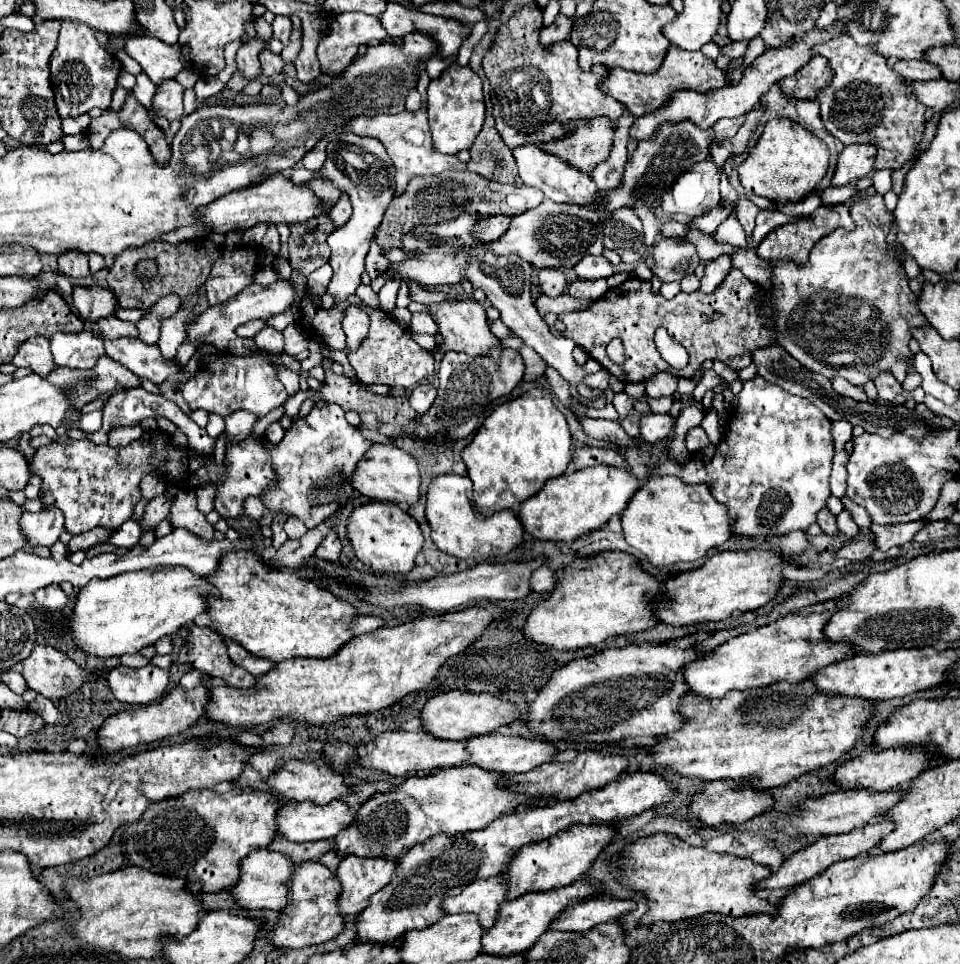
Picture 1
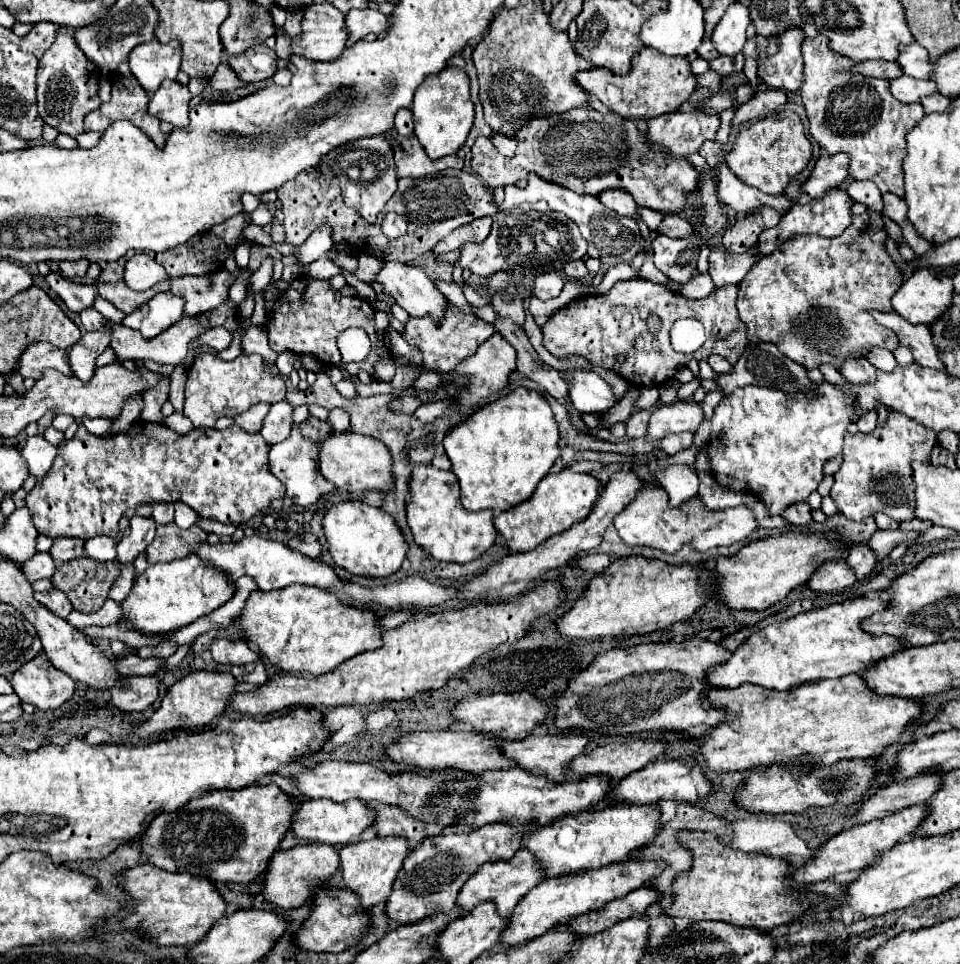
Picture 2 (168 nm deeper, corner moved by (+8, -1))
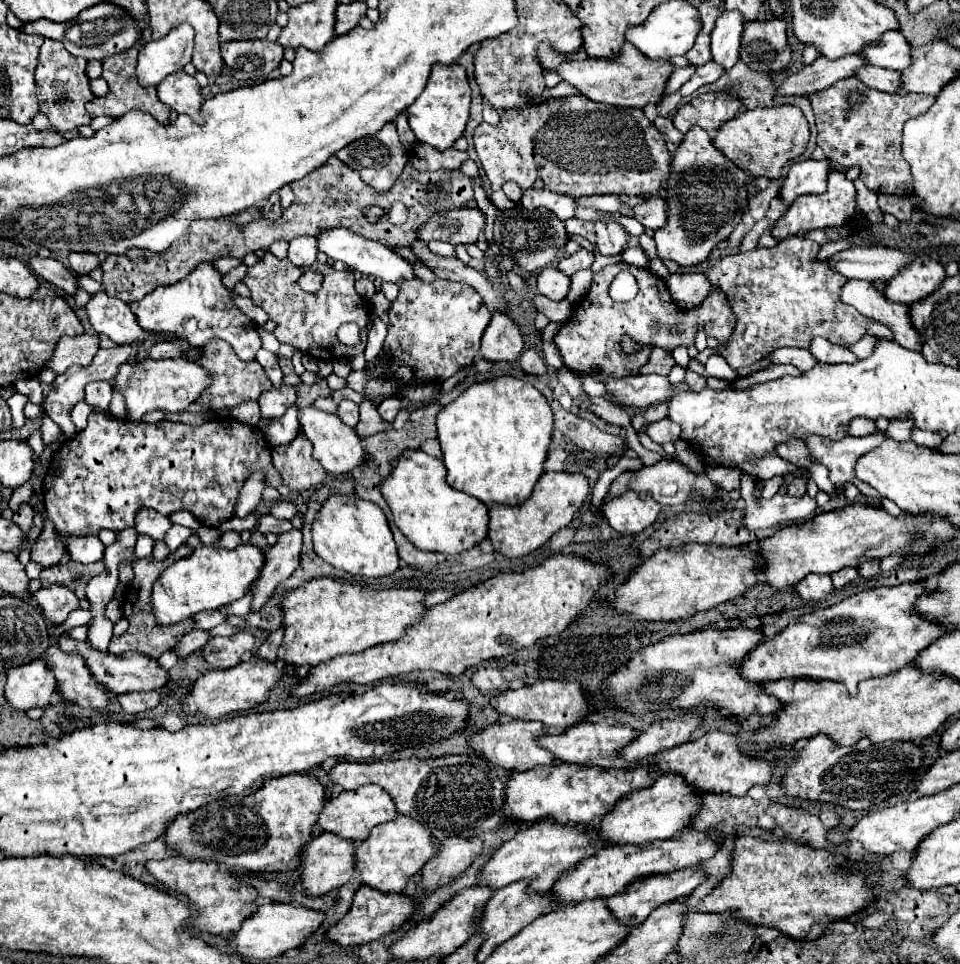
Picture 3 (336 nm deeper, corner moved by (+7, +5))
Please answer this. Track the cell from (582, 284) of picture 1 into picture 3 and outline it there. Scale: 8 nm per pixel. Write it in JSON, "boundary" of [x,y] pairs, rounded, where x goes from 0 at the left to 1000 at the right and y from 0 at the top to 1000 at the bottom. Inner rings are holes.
{"boundary":[[[660,255],[650,259],[649,272],[663,277],[675,278],[675,268],[669,257]]]}

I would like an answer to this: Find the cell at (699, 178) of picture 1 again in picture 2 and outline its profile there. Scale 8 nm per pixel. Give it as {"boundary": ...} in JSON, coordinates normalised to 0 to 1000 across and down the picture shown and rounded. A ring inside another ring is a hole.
{"boundary":[[[599,111],[591,117],[576,117],[553,123],[541,138],[536,163],[518,159],[509,142],[497,142],[491,152],[491,173],[501,188],[516,196],[536,192],[551,179],[568,188],[589,192],[603,202],[624,202],[632,196],[649,196],[659,202],[664,213],[682,217],[686,221],[711,221],[716,204],[726,198],[728,179],[716,167],[699,167],[686,155],[674,150],[674,140],[664,134],[657,123],[643,117],[624,117],[616,111]]]}

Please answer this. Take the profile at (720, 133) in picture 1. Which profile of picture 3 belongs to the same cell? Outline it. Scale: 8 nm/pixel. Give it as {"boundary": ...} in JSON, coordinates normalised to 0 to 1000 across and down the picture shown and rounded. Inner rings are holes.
{"boundary":[[[854,57],[846,67],[840,67],[835,74],[815,82],[810,99],[844,99],[846,94],[854,94],[875,82],[888,80],[896,70],[902,67],[904,65],[898,57],[885,57],[871,63],[858,61]]]}

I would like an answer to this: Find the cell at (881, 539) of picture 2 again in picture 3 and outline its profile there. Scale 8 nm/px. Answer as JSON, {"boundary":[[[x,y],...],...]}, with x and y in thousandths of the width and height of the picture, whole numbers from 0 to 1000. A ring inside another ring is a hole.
{"boundary":[[[906,580],[896,586],[898,599],[913,599],[913,594],[917,594],[917,580]]]}

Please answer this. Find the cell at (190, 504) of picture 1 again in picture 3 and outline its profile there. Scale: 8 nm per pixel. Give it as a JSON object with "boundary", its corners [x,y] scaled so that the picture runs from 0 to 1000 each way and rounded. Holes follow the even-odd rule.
{"boundary":[[[192,563],[192,565],[188,565],[183,572],[179,572],[173,580],[169,580],[169,582],[165,582],[165,580],[160,580],[160,578],[150,578],[150,580],[144,580],[144,582],[138,584],[138,590],[140,590],[140,596],[142,596],[142,599],[140,599],[140,603],[133,607],[131,621],[129,621],[129,640],[133,642],[135,650],[133,650],[133,655],[131,655],[129,659],[119,661],[119,663],[115,665],[115,671],[113,671],[115,677],[127,679],[127,677],[131,677],[131,675],[142,675],[142,677],[150,677],[150,679],[154,679],[154,682],[158,682],[158,684],[165,684],[171,675],[179,673],[196,652],[200,652],[200,642],[194,642],[194,644],[188,644],[188,646],[175,648],[175,650],[165,648],[163,642],[160,642],[160,638],[158,638],[158,630],[156,630],[158,605],[167,599],[167,592],[171,592],[171,590],[173,590],[177,584],[181,584],[183,580],[196,578],[200,572],[202,572],[202,570],[200,570],[196,563]]]}

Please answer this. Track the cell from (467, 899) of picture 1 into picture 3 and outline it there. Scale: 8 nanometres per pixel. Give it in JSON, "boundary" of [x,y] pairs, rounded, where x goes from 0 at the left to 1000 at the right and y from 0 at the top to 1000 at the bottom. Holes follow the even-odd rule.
{"boundary":[[[571,850],[560,852],[552,858],[542,860],[535,866],[535,870],[527,872],[521,881],[515,883],[515,887],[508,891],[508,895],[496,908],[496,918],[510,920],[513,924],[517,924],[540,912],[552,912],[554,926],[556,924],[573,924],[585,904],[596,901],[604,891],[619,887],[627,879],[629,879],[629,874],[625,870],[619,870],[617,874],[613,872],[606,856],[588,856],[585,858]]]}

